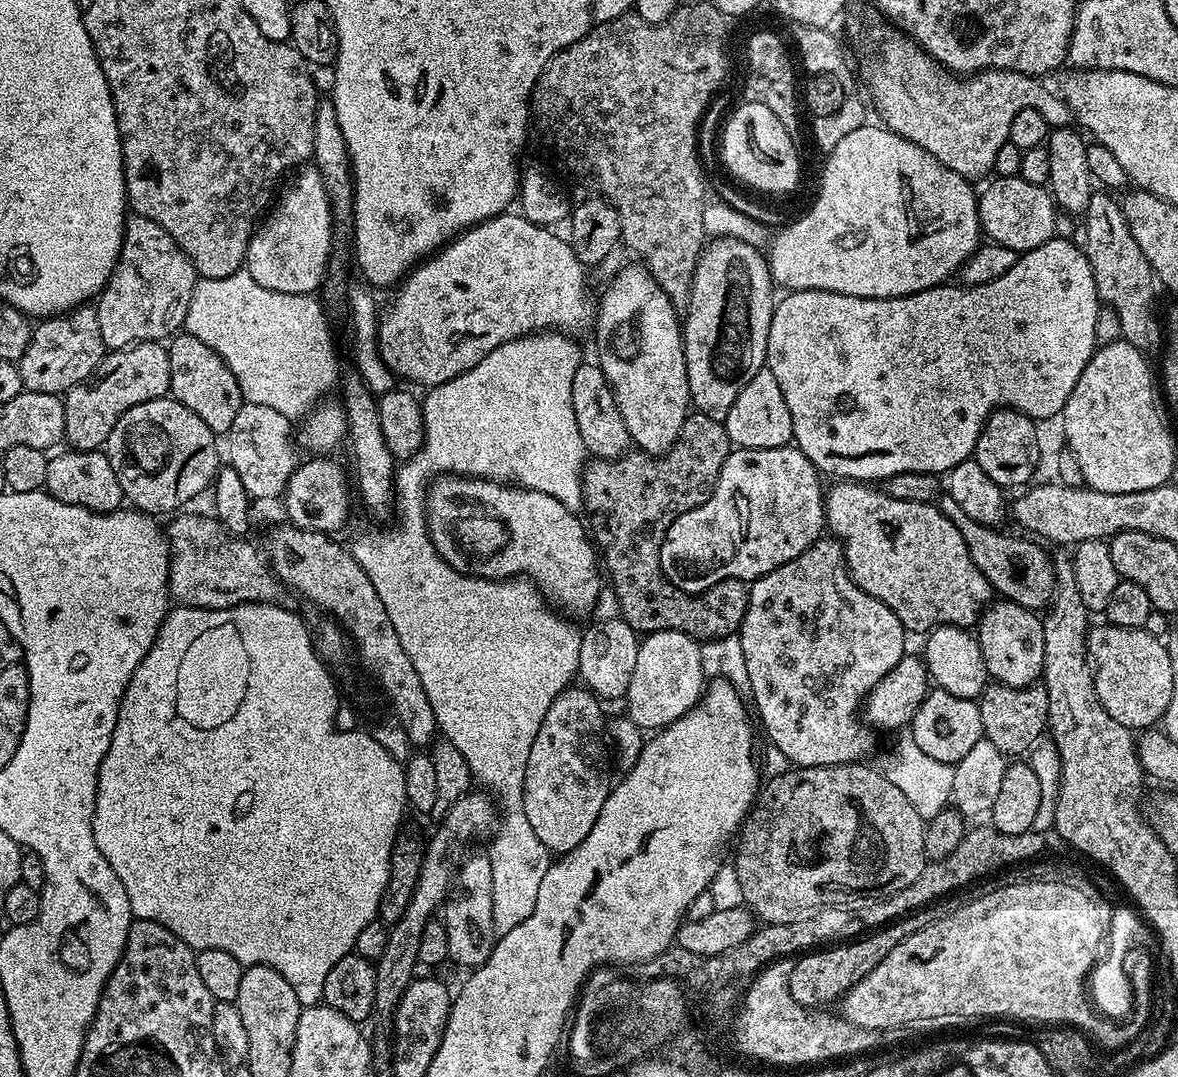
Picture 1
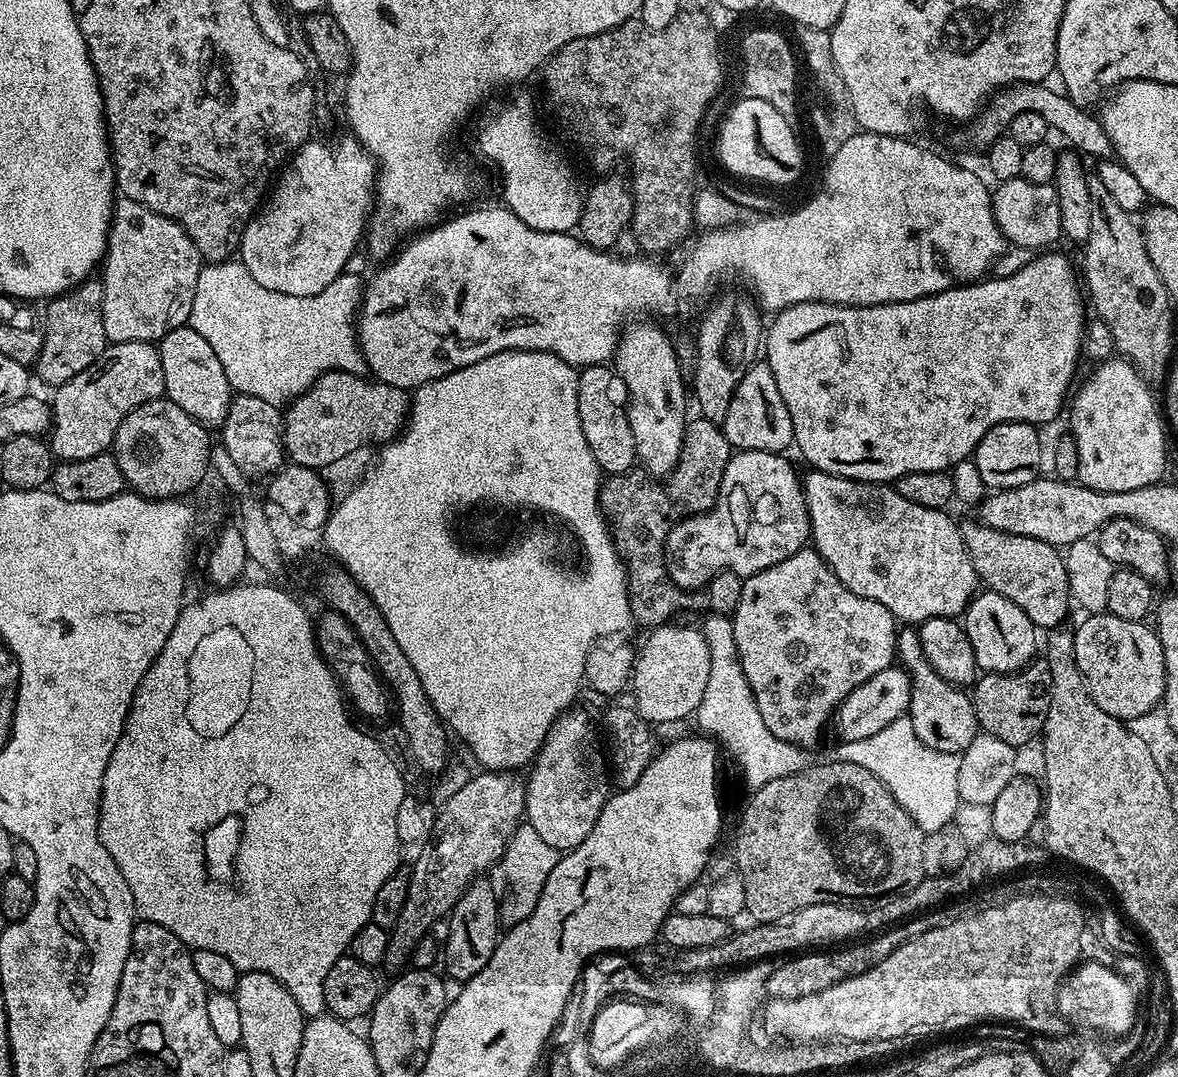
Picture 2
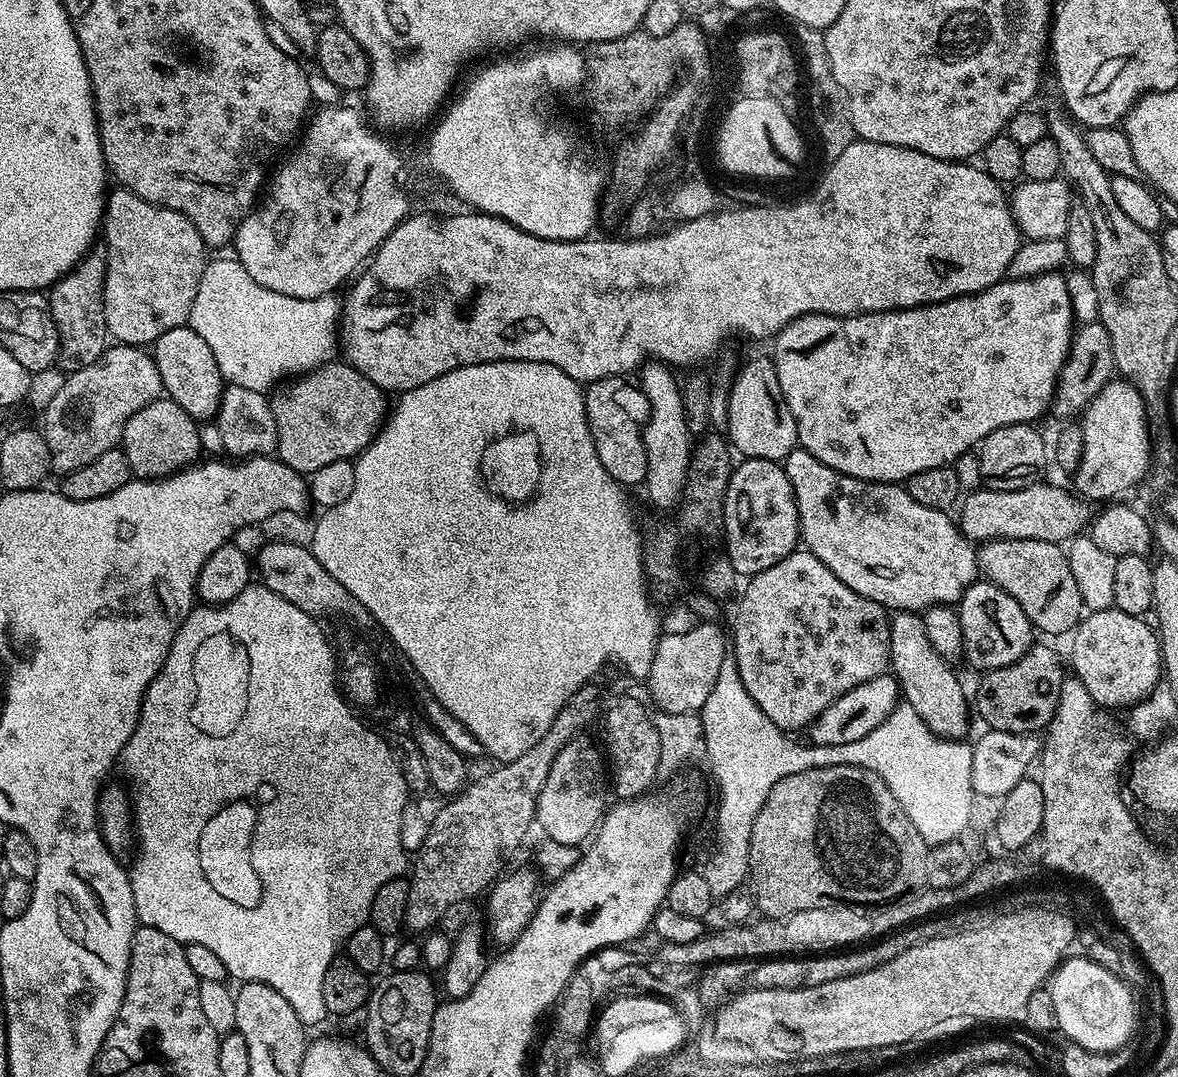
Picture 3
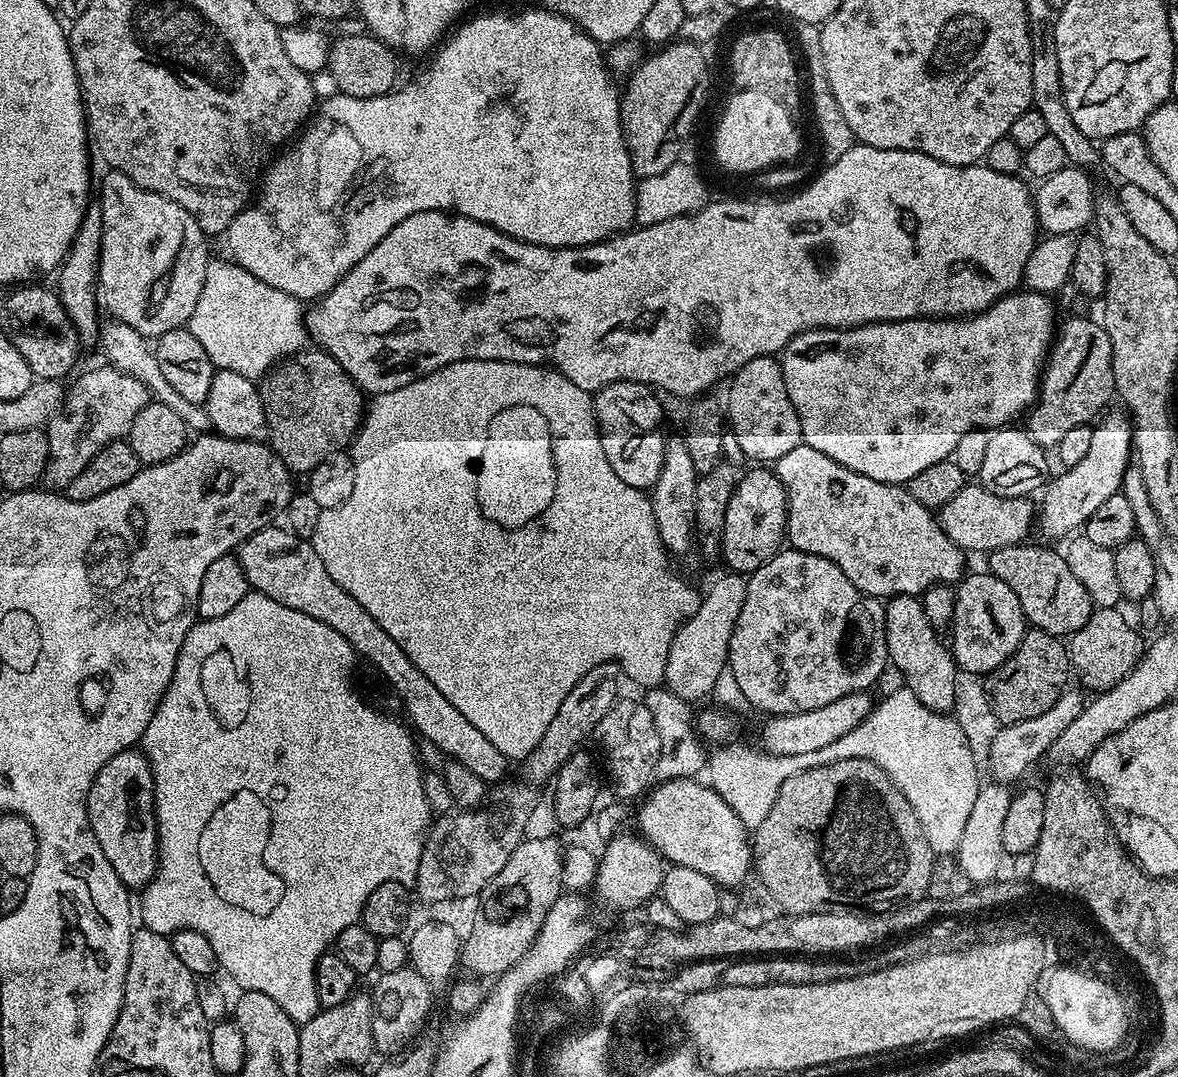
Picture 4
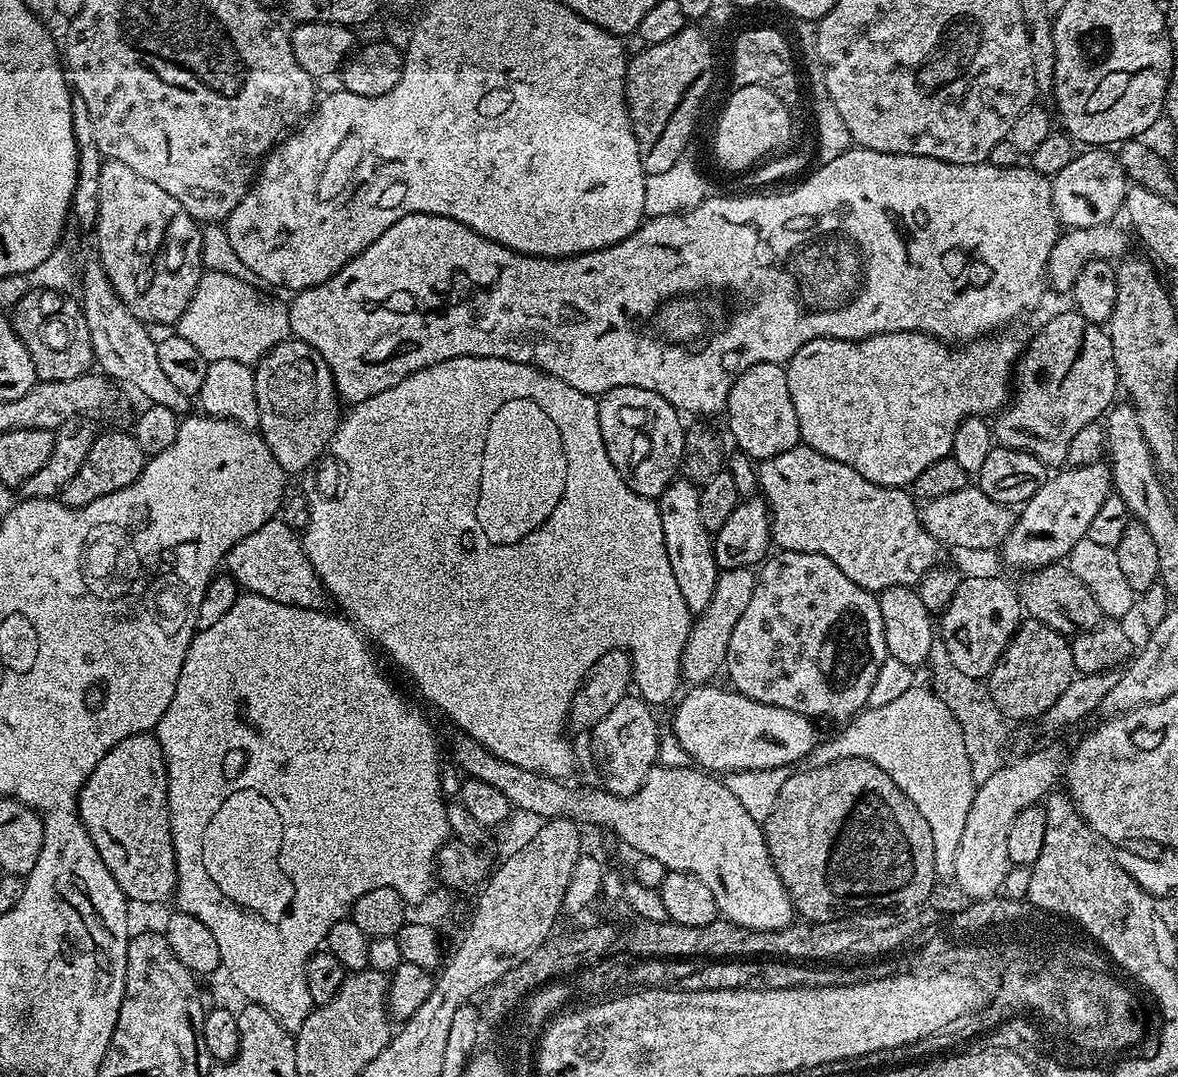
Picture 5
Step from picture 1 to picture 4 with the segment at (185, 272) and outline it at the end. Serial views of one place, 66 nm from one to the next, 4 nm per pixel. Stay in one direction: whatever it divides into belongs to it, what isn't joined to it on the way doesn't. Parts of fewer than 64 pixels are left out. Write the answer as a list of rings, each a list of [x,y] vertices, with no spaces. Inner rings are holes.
[[[108,170],[105,173],[104,185],[98,196],[102,206],[98,296],[103,311],[112,312],[113,321],[138,330],[138,334],[145,338],[155,338],[175,328],[185,327],[202,295],[202,284],[210,261],[209,237],[198,226],[190,210],[182,210],[178,202],[170,202],[170,198],[138,186],[121,172]]]

